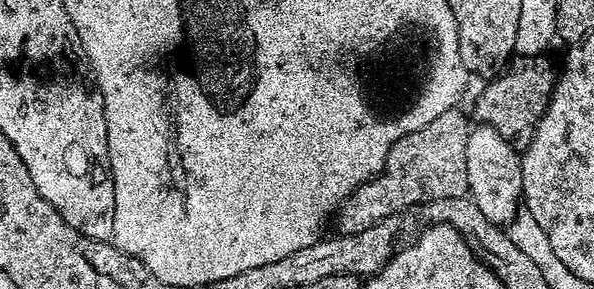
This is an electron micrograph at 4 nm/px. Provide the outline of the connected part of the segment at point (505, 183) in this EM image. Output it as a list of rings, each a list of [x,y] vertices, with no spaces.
[[[475,126],[466,139],[463,161],[466,173],[466,191],[483,218],[495,225],[506,225],[520,211],[522,194],[522,172],[520,159],[511,144],[490,127]]]

